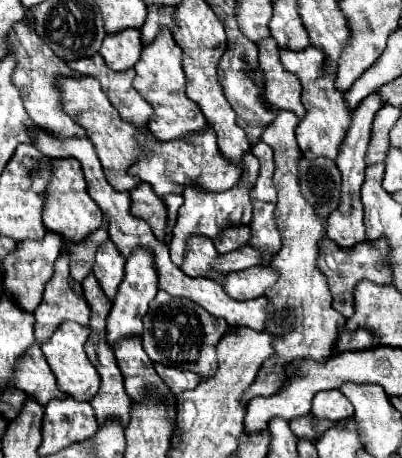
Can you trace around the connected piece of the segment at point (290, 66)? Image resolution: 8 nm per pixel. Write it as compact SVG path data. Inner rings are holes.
M313 45L305 47L301 51L291 51L291 49L279 47L279 59L281 59L281 65L289 73L295 73L303 85L301 97L303 97L303 105L307 109L307 115L297 125L297 143L299 143L301 153L307 155L307 159L315 159L319 155L335 159L337 149L349 129L349 123L351 123L351 111L347 109L347 105L343 101L343 93L335 89L337 73L325 71L323 49L313 47Z

